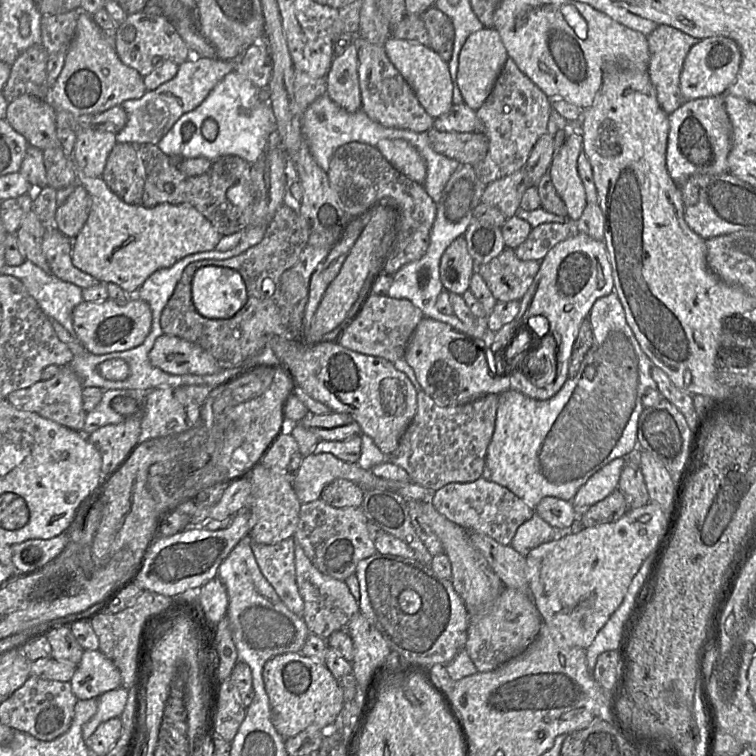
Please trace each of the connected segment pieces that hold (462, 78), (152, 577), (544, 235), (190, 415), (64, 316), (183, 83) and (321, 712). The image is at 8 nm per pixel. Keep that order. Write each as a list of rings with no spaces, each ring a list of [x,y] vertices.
[[[483,27],[467,37],[459,53],[456,78],[464,103],[468,107],[476,111],[483,105],[507,59],[507,50],[495,28]]]
[[[250,507],[242,508],[233,517],[229,527],[210,531],[204,527],[188,527],[173,536],[156,536],[148,548],[136,585],[143,591],[152,591],[176,598],[188,589],[201,588],[218,575],[222,561],[237,543],[250,533]]]
[[[576,221],[545,223],[532,228],[526,240],[514,249],[515,255],[523,260],[541,261],[551,248],[580,233]]]
[[[190,385],[180,387],[160,387],[146,392],[146,410],[140,419],[138,444],[154,438],[183,433],[199,424],[202,406],[208,394],[216,387]]]
[[[28,260],[18,266],[5,265],[1,274],[19,279],[44,314],[57,321],[70,334],[74,334],[72,313],[84,301],[80,287],[61,281]]]
[[[192,56],[179,65],[177,74],[171,80],[155,90],[146,91],[139,99],[127,100],[120,105],[127,113],[127,123],[116,133],[117,142],[134,145],[158,144],[182,115],[197,108],[228,73],[236,70],[235,60]]]
[[[301,652],[274,656],[264,664],[262,674],[270,702],[272,724],[285,739],[311,725],[328,731],[344,706],[343,690],[324,662]]]

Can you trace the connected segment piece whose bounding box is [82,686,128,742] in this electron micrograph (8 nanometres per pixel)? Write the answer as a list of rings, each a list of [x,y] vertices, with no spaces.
[[[122,686],[107,691],[97,698],[98,706],[96,713],[82,727],[82,737],[85,742],[87,742],[101,723],[111,718],[121,716],[125,708],[127,698],[128,689],[125,689]]]

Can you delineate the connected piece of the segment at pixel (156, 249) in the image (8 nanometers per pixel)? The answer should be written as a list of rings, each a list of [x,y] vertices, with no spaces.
[[[77,171],[78,183],[88,192],[91,209],[88,219],[73,239],[71,259],[79,270],[100,283],[114,283],[128,294],[135,292],[155,271],[168,268],[187,255],[214,250],[223,237],[193,206],[188,204],[159,204],[147,208],[142,204],[127,204],[106,184],[102,177],[89,177]]]

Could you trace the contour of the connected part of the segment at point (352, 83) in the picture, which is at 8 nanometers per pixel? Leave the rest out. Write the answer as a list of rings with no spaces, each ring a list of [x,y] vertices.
[[[353,41],[341,55],[335,56],[326,76],[326,93],[348,112],[361,108],[358,64],[358,48]]]

